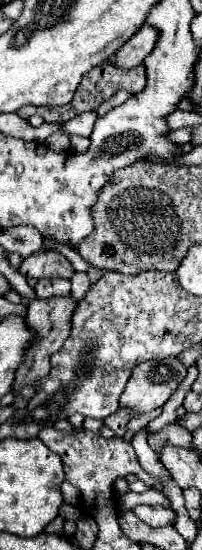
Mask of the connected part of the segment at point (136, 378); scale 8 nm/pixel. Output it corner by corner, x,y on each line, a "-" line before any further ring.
176,357
138,363
120,395
120,409
128,409
132,417
150,413
170,399
184,377
186,367

